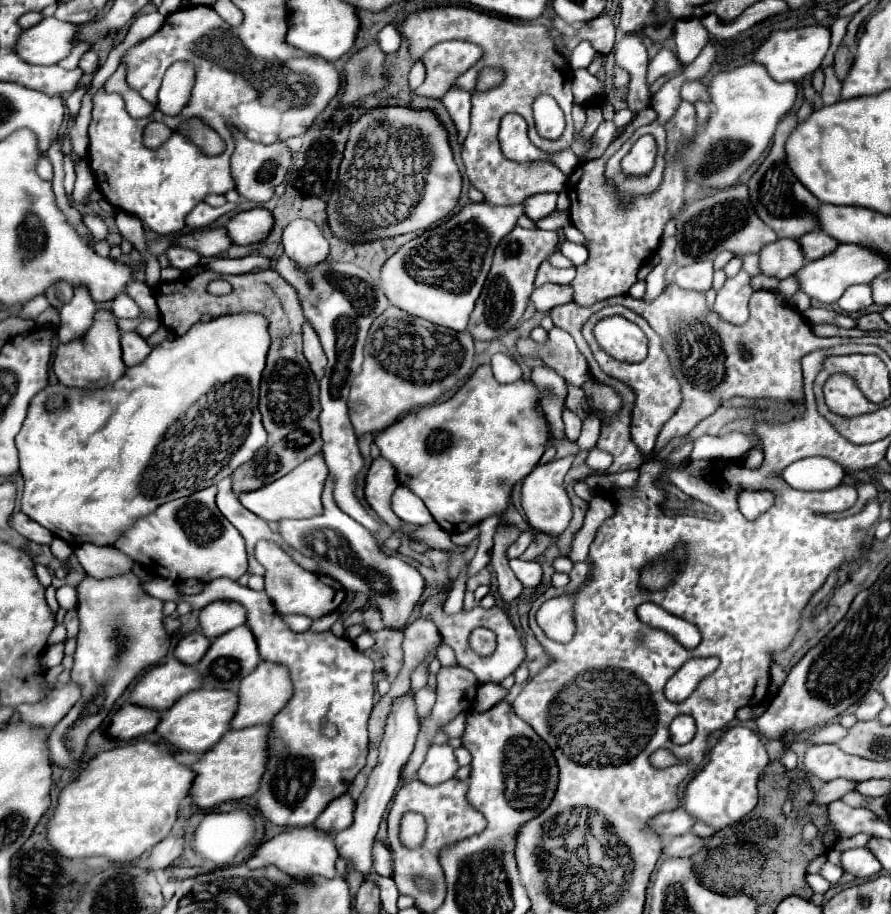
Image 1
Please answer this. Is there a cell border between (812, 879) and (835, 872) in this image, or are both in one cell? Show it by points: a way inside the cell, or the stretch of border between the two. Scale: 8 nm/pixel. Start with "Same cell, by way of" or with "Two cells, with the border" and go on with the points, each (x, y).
Two cells, with the border (820, 874), (821, 876), (823, 876), (823, 878), (825, 878), (825, 880), (828, 880), (834, 887)

